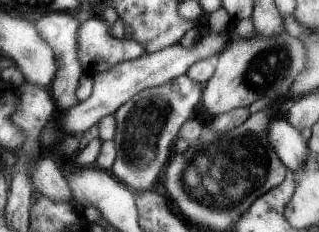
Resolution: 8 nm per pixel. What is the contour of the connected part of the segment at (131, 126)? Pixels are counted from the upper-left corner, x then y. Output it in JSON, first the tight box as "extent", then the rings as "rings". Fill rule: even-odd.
{"extent":[112,75,204,191],"rings":[[[181,75],[161,86],[137,93],[114,114],[118,131],[114,139],[117,158],[112,175],[133,191],[149,191],[161,185],[161,175],[171,159],[173,145],[189,119],[202,104],[204,86],[189,75]]]}

